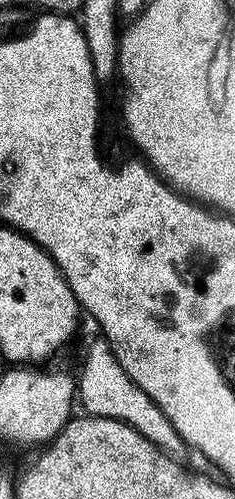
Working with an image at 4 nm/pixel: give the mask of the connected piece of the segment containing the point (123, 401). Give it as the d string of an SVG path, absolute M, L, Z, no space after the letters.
M103 338L92 340L88 344L88 353L84 356L84 369L78 372L78 404L89 416L114 418L126 422L138 434L150 438L154 446L158 446L170 458L181 462L187 461L190 455L188 443L174 430L170 418L162 414L160 407L143 392L138 385L122 370L118 358L114 358L114 350L110 350L110 342Z

